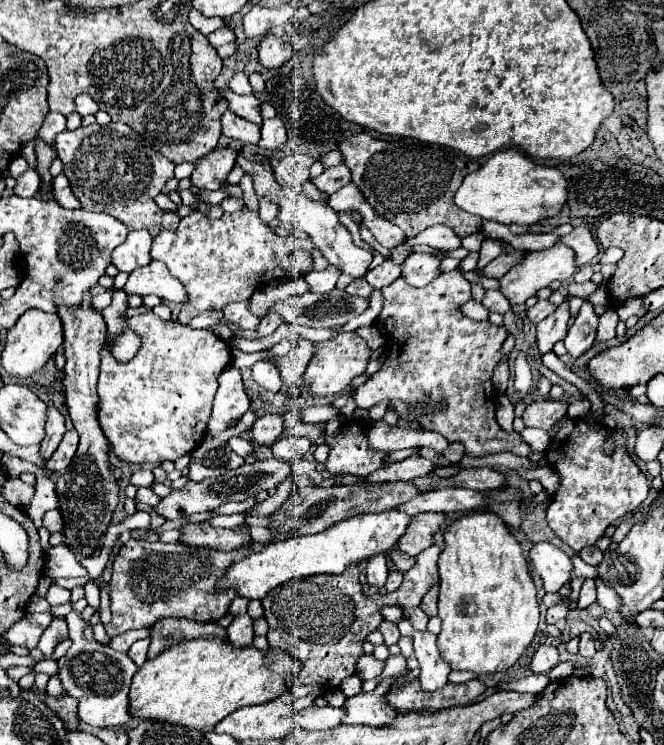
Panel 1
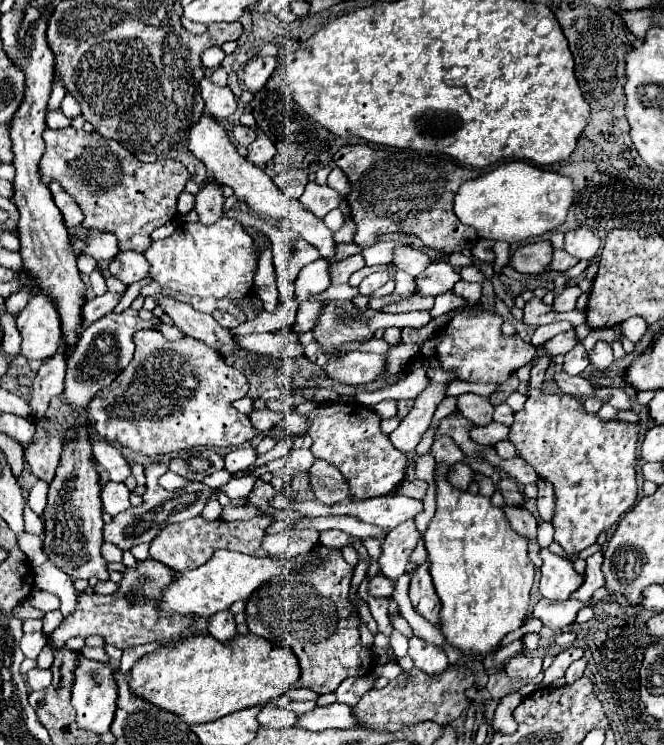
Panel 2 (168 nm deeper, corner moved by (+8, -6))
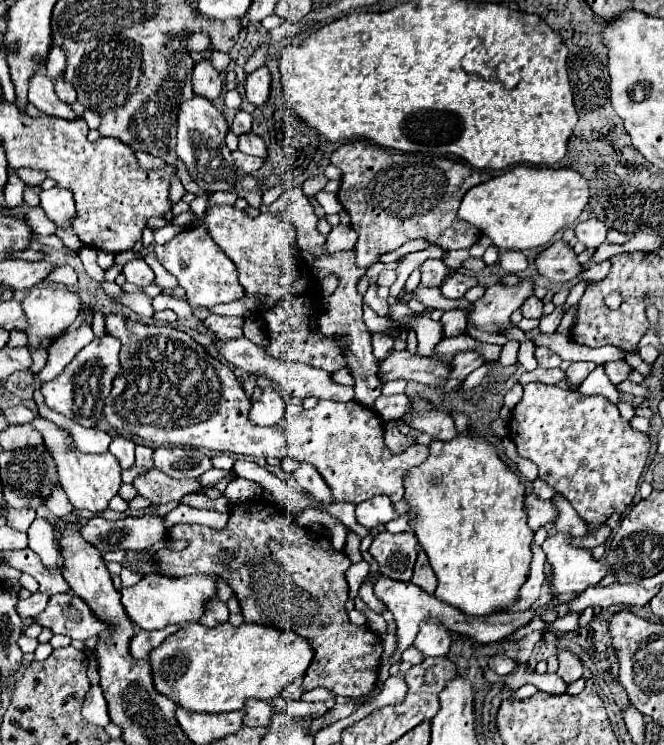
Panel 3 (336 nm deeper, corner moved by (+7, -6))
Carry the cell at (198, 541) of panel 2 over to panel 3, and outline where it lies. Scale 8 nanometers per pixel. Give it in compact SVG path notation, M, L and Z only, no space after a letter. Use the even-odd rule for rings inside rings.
M258 498L254 500L250 514L232 512L226 528L222 530L212 530L202 524L176 524L168 530L168 540L188 542L184 550L162 548L154 552L158 570L176 578L222 572L218 552L222 548L234 552L234 572L226 582L232 586L242 606L244 622L292 630L306 638L314 650L312 664L302 680L304 692L326 688L334 696L354 698L374 688L382 656L381 638L376 638L368 628L356 628L350 624L344 604L348 600L346 570L352 562L344 552L326 550L332 548L330 538L296 526L278 504ZM270 538L282 540L284 548L280 552L272 552L268 548Z

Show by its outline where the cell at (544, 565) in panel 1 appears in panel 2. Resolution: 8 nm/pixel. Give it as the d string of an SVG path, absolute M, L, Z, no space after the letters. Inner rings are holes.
M541 548L541 558L541 594L549 600L567 600L583 584L583 576L575 572L573 562L553 554L549 548Z

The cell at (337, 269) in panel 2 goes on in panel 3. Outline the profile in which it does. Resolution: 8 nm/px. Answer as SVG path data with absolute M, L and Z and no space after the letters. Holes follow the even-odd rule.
M366 140L342 144L332 152L330 162L342 170L338 200L350 214L352 228L358 234L354 244L358 268L370 268L382 254L414 238L424 238L446 252L470 248L480 238L480 230L460 220L456 210L472 186L492 178L490 172L450 158L384 150Z

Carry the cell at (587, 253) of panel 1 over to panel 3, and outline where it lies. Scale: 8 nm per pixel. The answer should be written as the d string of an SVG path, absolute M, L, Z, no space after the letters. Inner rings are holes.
M596 218L580 222L574 228L578 242L582 242L586 248L598 248L604 242L604 238L606 238L606 230L608 228L600 220L596 220Z

